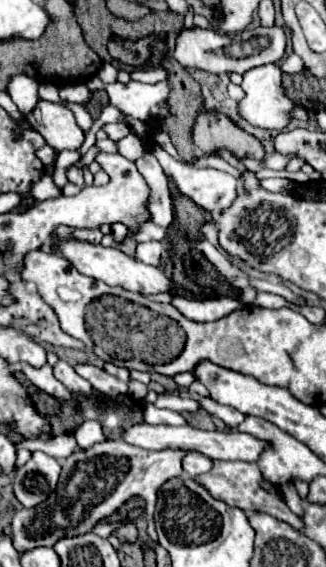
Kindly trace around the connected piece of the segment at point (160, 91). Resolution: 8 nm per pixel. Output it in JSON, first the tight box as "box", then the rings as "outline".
{"box":[86,76,170,120],"outline":[[[94,76],[86,83],[90,90],[103,89],[110,96],[110,104],[122,110],[126,116],[138,118],[138,120],[148,120],[150,112],[166,100],[170,86],[164,82],[158,84],[142,84],[136,80],[130,80],[128,84],[122,82],[103,83]]]}

